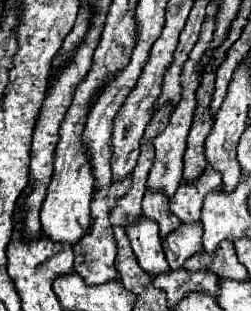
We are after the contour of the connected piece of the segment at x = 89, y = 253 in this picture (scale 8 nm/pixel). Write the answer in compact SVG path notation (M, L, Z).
M125 177L123 181L113 181L109 187L101 187L93 191L93 199L91 199L91 227L89 231L81 237L81 241L77 241L73 245L75 251L75 271L89 283L89 285L99 285L99 283L107 283L119 277L119 273L115 271L115 255L117 255L117 247L115 247L115 237L113 237L113 227L109 223L109 213L113 207L113 201L117 197L121 197L131 185L131 177Z

